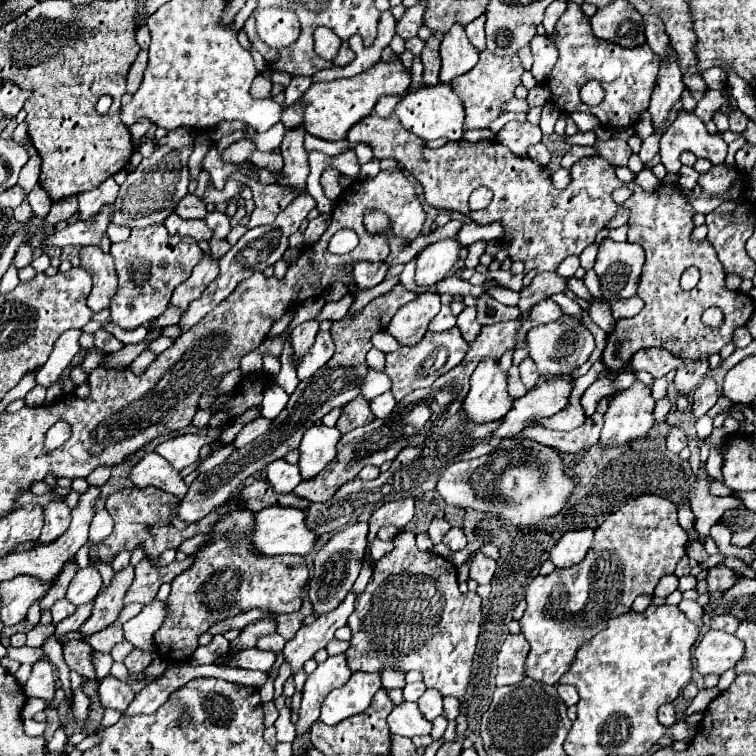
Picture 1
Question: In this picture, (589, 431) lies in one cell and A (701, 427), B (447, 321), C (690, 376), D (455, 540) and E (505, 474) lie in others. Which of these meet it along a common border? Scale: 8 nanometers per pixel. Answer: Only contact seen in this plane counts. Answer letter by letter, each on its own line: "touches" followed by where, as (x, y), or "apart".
A: apart
B: apart
C: apart
D: apart
E: touches (544, 444)

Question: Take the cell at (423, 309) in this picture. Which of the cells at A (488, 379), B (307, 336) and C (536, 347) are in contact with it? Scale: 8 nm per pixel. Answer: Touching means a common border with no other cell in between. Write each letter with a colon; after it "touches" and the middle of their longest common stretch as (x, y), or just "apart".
A: apart
B: apart
C: apart

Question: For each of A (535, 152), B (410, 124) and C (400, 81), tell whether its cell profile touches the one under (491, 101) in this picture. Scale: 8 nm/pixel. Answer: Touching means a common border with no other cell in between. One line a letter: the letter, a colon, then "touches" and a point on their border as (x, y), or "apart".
A: apart
B: touches (460, 102)
C: apart

